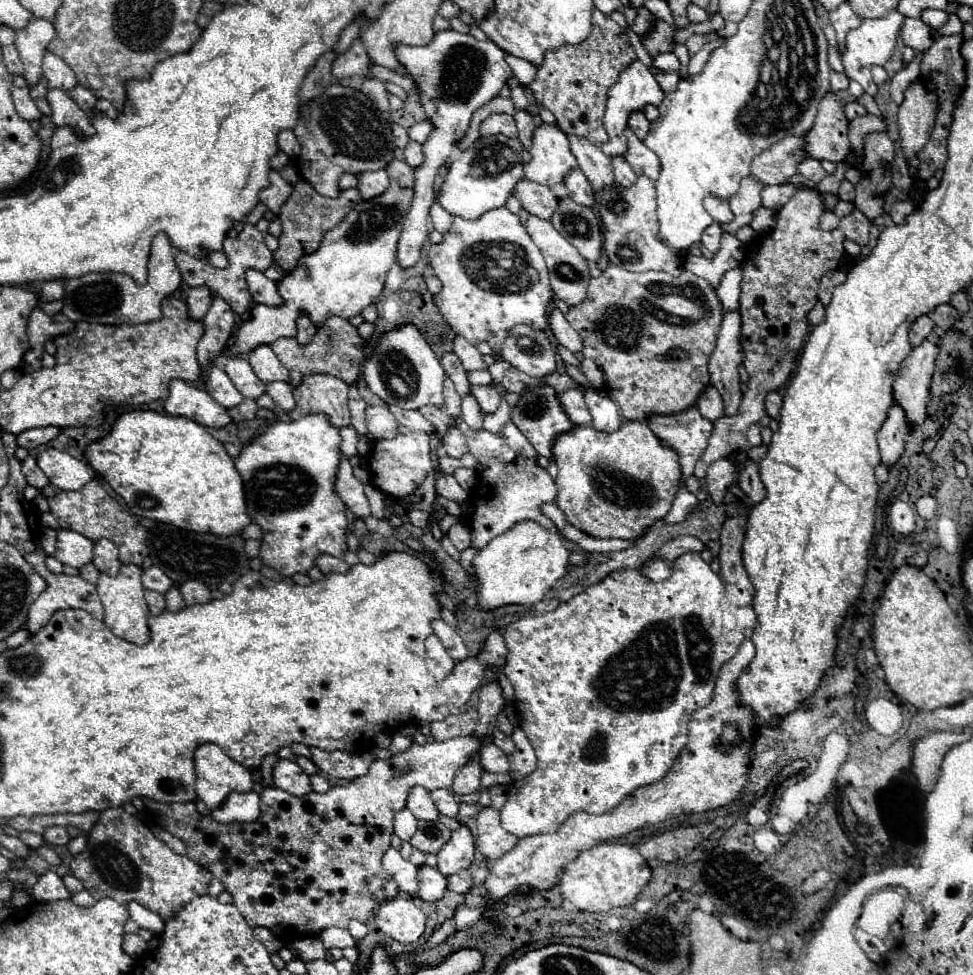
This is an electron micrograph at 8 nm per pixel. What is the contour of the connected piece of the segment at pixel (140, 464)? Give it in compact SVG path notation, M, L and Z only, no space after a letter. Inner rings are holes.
M153 411L123 413L115 421L109 435L87 447L85 457L89 465L125 499L133 515L149 517L153 521L169 523L195 533L213 535L235 535L251 523L251 517L247 515L243 479L235 469L233 457L225 451L221 441L191 419Z

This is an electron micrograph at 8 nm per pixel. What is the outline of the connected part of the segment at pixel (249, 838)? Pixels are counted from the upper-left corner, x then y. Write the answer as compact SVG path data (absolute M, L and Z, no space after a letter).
M467 735L467 737L455 737L455 739L449 739L449 741L433 741L433 743L425 743L425 745L411 745L407 751L399 753L399 755L393 755L389 759L375 759L369 767L369 773L359 777L359 779L353 779L349 781L347 785L337 785L337 787L331 787L327 793L309 793L305 797L293 797L289 793L285 793L283 789L277 789L277 787L265 787L263 793L261 793L261 817L255 821L255 823L231 823L231 825L221 825L217 823L213 817L209 815L201 815L193 803L171 803L171 805L165 805L165 803L157 803L157 801L151 801L151 799L145 799L145 805L149 807L149 811L153 813L155 821L165 827L173 837L181 839L187 847L187 857L193 859L195 863L207 867L213 877L217 877L225 889L233 895L233 905L241 911L241 915L247 919L247 923L251 927L267 927L269 931L273 931L275 935L279 935L279 939L287 937L289 933L309 933L309 935L319 935L323 929L327 927L347 927L351 919L357 919L361 923L367 923L367 919L373 915L375 907L393 899L397 895L397 885L391 881L391 877L383 871L381 867L381 857L383 853L389 849L389 839L391 834L395 834L395 813L399 809L405 807L405 799L407 799L407 793L411 787L415 785L421 785L425 787L427 791L433 791L433 789L449 789L451 783L453 783L453 777L457 773L459 767L463 767L465 763L469 763L469 759L485 745L485 743L491 743L493 737L491 735L485 735L485 737L475 737L475 735Z

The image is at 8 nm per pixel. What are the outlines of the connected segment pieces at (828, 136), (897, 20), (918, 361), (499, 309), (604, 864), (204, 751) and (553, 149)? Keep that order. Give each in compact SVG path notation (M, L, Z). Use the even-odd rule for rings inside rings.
M829 91L821 103L815 125L807 133L811 143L809 157L839 163L849 153L851 145L847 139L849 119L845 117L845 105L853 103L855 97L849 91Z
M891 11L887 17L881 19L863 19L861 27L851 29L847 33L847 49L843 51L843 65L845 65L845 75L849 75L851 79L863 81L863 85L871 83L871 67L873 65L885 65L889 61L889 57L895 51L895 43L897 43L897 35L901 33L905 15L901 15L899 11ZM865 75L865 79L861 77Z
M923 341L901 363L901 369L895 377L893 397L899 399L899 403L903 403L903 409L907 411L907 419L911 419L911 425L921 425L925 421L927 403L931 399L931 379L937 353L937 343Z
M499 207L493 211L487 211L475 221L453 217L451 229L443 235L443 243L429 245L429 265L433 267L435 275L443 283L443 291L435 295L435 303L445 317L445 321L451 325L451 329L465 337L469 343L489 343L493 351L499 351L509 331L523 323L533 327L535 331L545 331L547 321L547 309L553 301L553 291L549 285L549 271L545 265L545 259L539 251L539 247L531 241L525 225L519 221L519 215L513 215L507 207ZM527 267L533 267L537 271L537 279L531 281L527 277Z
M597 843L583 851L573 863L563 869L559 889L561 895L571 901L579 911L609 911L635 903L641 889L651 879L651 867L641 857L635 845L623 843Z
M203 743L195 751L197 797L209 807L217 809L231 791L247 793L253 789L251 771L227 757L217 745Z
M543 123L535 129L533 147L529 149L533 159L525 163L525 179L547 187L563 183L563 179L577 167L569 149L569 139L559 127Z

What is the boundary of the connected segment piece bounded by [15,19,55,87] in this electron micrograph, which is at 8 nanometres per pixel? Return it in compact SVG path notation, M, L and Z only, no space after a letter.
M31 19L25 29L17 31L17 51L25 65L25 81L33 87L41 79L41 61L49 41L55 37L55 27L45 19Z

